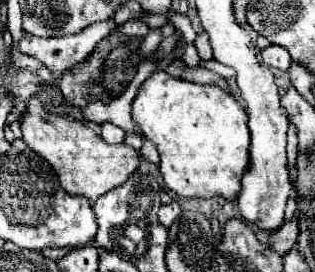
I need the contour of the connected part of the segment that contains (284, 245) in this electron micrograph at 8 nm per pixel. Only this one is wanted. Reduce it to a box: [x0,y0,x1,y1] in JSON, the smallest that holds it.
[270,214,298,254]

